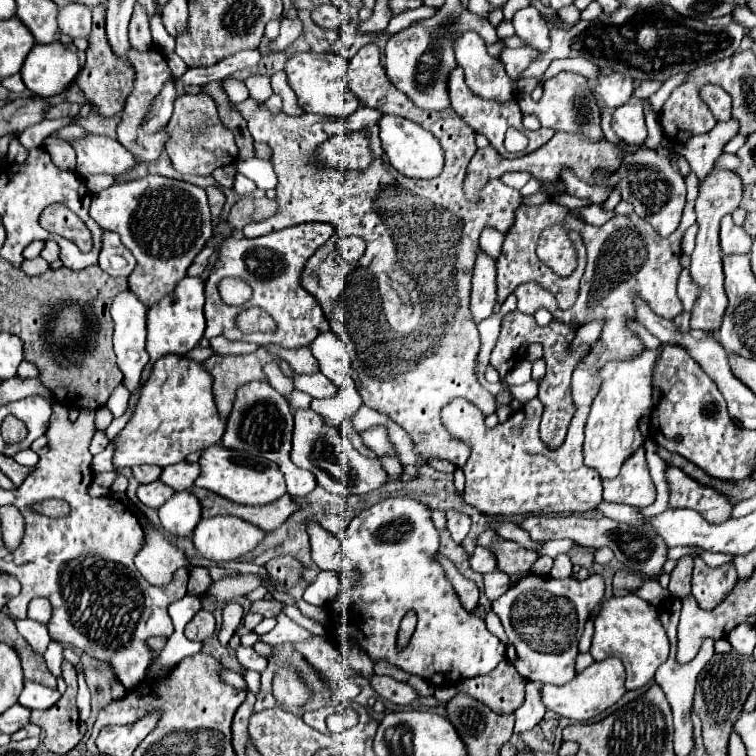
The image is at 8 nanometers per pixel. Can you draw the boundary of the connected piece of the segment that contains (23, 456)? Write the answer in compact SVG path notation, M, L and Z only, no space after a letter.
M27 449L27 451L21 451L21 453L17 453L13 459L15 459L17 463L25 465L25 467L35 467L35 465L37 465L37 461L39 461L39 455L37 455L35 451Z

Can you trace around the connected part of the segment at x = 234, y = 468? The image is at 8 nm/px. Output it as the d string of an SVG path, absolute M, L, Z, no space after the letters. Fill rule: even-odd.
M211 445L201 453L199 463L201 463L201 475L197 477L195 487L209 489L241 505L267 505L287 493L281 469L267 459L243 459L241 451L233 451L223 445Z

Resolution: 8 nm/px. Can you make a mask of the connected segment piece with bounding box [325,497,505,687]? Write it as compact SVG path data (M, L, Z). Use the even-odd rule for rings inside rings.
M389 497L361 511L343 533L341 551L351 561L357 575L339 575L341 581L345 581L345 587L325 609L329 617L329 635L337 647L341 647L343 643L355 645L373 663L385 659L397 669L409 675L417 675L437 687L455 685L469 677L487 675L493 667L497 667L499 661L505 659L505 647L501 645L501 641L487 631L485 621L479 615L471 615L461 607L453 585L447 581L443 567L437 563L435 557L439 551L439 531L431 521L429 509L419 501L405 497ZM407 611L417 613L417 627L411 637L411 643L399 651L397 631Z

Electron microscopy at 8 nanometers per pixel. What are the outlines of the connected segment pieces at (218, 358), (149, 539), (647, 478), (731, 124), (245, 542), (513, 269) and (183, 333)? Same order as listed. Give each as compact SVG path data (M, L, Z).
M259 347L255 353L249 353L249 355L213 355L205 361L207 369L213 371L213 395L215 395L215 403L217 403L217 409L223 417L227 417L231 413L231 407L233 407L233 401L235 401L235 391L245 385L245 383L251 383L255 379L265 379L267 377L263 375L263 365L269 363L269 361L277 361L283 369L285 375L293 377L293 371L291 367L285 363L285 361L279 361L277 357L273 357L271 353L267 353L263 347Z
M143 517L139 519L145 533L145 543L133 561L139 573L151 585L167 585L179 567L185 567L185 569L193 567L189 557L181 549L165 541L163 533L159 533L151 523L145 523Z
M643 449L625 461L621 473L613 481L603 483L603 499L609 503L627 503L631 507L647 507L655 501L655 485Z
M729 119L725 123L717 123L709 133L705 133L703 137L693 137L693 141L689 141L689 145L679 145L675 147L691 165L693 173L699 179L699 185L705 181L705 177L709 175L715 159L721 155L723 145L737 135L737 121Z
M217 515L213 519L201 519L193 533L197 551L209 561L235 561L253 551L265 533L231 515Z
M543 203L539 207L519 207L515 211L515 223L511 225L509 233L505 235L505 241L503 241L503 247L501 247L501 255L497 257L495 261L495 267L497 267L497 303L503 303L515 289L517 285L521 285L523 281L537 281L541 285L545 285L545 289L549 289L555 297L557 297L557 304L560 309L569 309L575 303L577 299L577 293L579 293L579 285L583 276L583 271L586 267L587 253L585 245L583 245L583 239L577 231L569 231L569 237L577 249L577 255L579 255L579 265L575 269L575 273L567 279L563 277L557 277L545 263L539 261L537 253L535 253L535 245L537 245L537 239L541 235L541 231L553 223L559 223L563 217L565 217L567 209L557 205L557 203Z
M185 277L185 279L181 279L181 281L175 285L173 293L165 295L165 299L161 299L157 305L149 307L149 311L147 311L147 353L149 353L150 360L143 370L137 391L129 399L125 413L121 417L114 419L105 430L109 441L115 438L133 416L140 391L149 378L153 363L155 363L159 357L167 355L167 353L185 355L185 353L189 353L189 351L199 343L199 339L203 337L203 331L205 331L203 305L205 305L203 279L199 279L199 277Z

